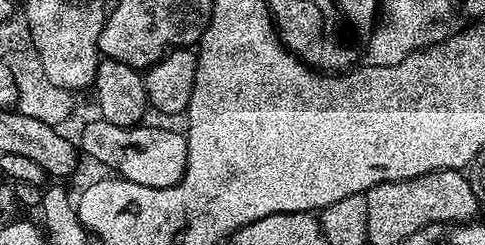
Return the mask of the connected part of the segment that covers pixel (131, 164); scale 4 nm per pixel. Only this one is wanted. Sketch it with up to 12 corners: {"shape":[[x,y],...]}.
{"shape":[[94,118],[79,148],[144,188],[174,188],[186,133]]}

